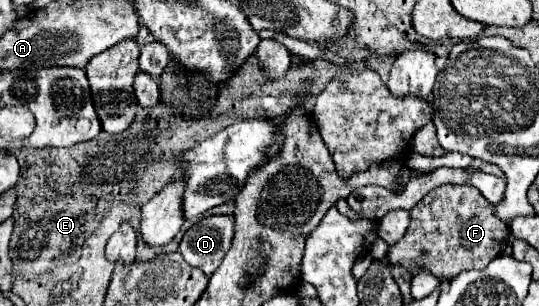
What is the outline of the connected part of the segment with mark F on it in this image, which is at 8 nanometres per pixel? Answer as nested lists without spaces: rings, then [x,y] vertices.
[[[446,184],[434,188],[410,210],[410,216],[412,216],[412,220],[410,220],[410,226],[408,226],[404,238],[388,250],[390,264],[400,264],[408,272],[412,272],[412,270],[416,270],[416,266],[420,266],[420,270],[426,270],[426,272],[434,274],[436,278],[448,278],[448,282],[452,278],[456,278],[456,274],[460,274],[462,270],[488,266],[488,262],[492,258],[500,256],[500,246],[508,236],[508,226],[494,214],[494,204],[490,204],[480,194],[480,190],[476,190],[475,187],[468,184]]]

